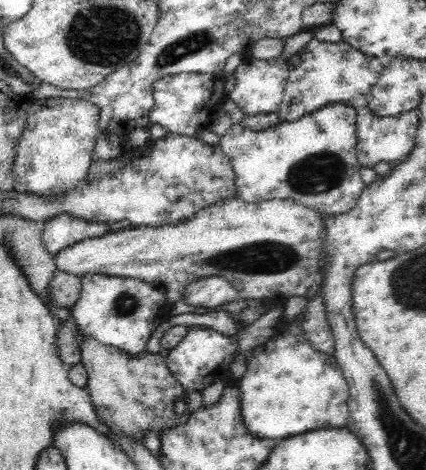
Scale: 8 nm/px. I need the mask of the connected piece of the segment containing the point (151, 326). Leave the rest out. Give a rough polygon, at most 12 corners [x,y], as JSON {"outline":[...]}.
{"outline":[[81,276],[55,334],[66,367],[86,339],[143,353],[173,304],[144,281]]}

